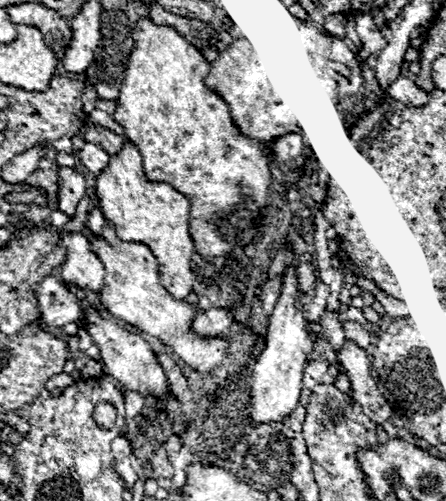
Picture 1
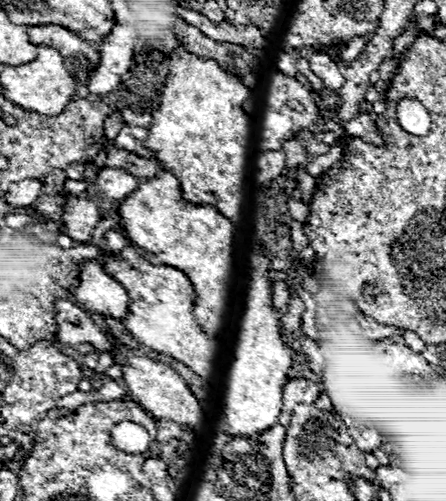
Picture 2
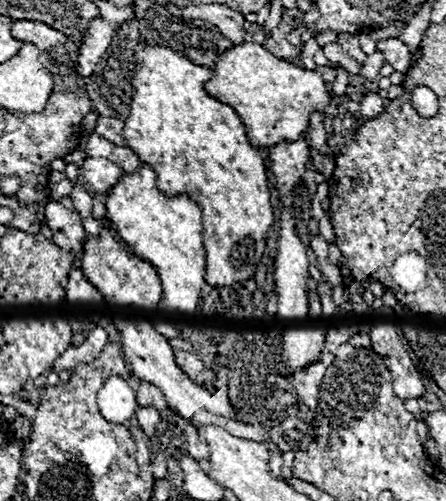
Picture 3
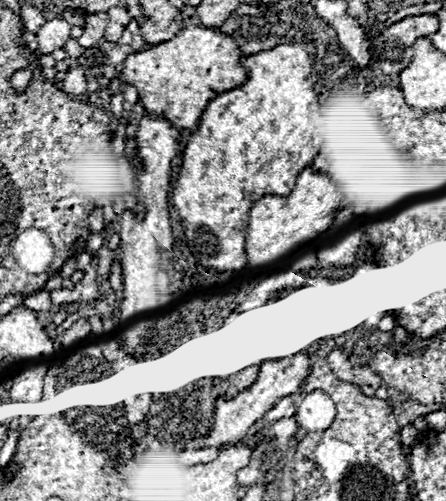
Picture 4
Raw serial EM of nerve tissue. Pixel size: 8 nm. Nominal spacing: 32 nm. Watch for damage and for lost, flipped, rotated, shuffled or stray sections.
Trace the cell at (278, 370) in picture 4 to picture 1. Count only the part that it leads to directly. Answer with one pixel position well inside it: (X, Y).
(127, 358)

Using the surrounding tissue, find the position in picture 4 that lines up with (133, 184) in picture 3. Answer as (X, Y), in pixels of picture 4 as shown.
(319, 180)

